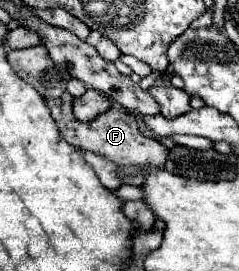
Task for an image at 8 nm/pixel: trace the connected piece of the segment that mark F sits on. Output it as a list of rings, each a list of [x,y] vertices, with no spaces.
[[[64,93],[62,97],[48,101],[52,117],[54,117],[58,129],[62,131],[62,137],[68,143],[72,143],[74,147],[78,147],[82,151],[92,151],[92,153],[104,155],[110,161],[118,163],[118,165],[154,165],[154,167],[164,167],[164,163],[168,159],[168,149],[162,143],[154,141],[154,139],[142,137],[140,131],[134,125],[134,117],[130,117],[130,115],[122,113],[120,109],[112,107],[106,113],[100,113],[94,119],[94,123],[80,123],[72,113],[72,101],[74,101],[74,97],[70,93]]]

